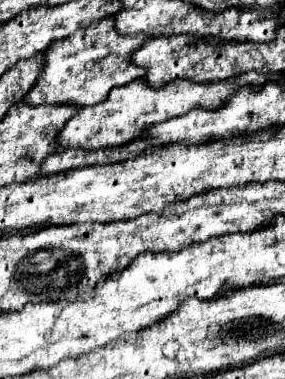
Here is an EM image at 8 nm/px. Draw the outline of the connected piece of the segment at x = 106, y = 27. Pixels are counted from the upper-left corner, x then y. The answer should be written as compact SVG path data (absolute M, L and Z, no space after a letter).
M104 18L98 26L80 28L76 34L62 38L60 42L52 42L46 50L46 66L36 80L36 86L24 96L22 102L30 106L42 104L76 104L76 106L92 106L104 102L112 88L124 86L136 78L144 78L144 68L138 68L130 62L134 50L150 40L148 34L132 34L122 36L114 28L114 18Z

